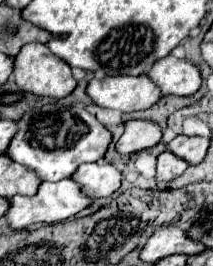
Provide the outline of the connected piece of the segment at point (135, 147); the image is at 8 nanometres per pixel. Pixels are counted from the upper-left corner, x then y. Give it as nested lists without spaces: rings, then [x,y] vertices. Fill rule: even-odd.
[[[128,121],[126,131],[116,143],[116,151],[122,155],[132,155],[154,147],[162,139],[162,131],[152,121]]]

